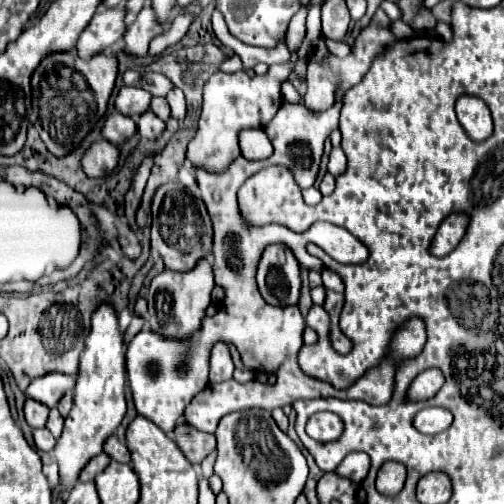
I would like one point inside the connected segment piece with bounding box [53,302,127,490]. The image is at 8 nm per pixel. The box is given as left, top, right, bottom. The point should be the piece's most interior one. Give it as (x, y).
(99, 401)

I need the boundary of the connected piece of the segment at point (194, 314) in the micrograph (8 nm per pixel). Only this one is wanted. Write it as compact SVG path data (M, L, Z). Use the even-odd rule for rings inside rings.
M199 260L191 272L171 274L171 270L163 270L151 280L147 302L147 328L165 336L165 338L191 338L197 334L201 320L205 318L205 308L211 304L213 290L213 270L209 260Z

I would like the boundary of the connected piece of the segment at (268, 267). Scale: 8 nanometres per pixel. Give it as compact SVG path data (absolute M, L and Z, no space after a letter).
M269 244L257 266L261 296L273 306L297 304L301 276L299 262L285 244Z

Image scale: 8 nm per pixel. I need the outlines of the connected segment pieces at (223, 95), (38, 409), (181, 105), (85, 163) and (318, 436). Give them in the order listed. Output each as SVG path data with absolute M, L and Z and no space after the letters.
M293 52L289 62L273 64L269 66L269 72L265 76L253 78L249 78L243 70L235 74L215 72L203 88L203 110L197 124L197 134L189 142L187 160L191 162L191 166L203 166L211 172L225 170L227 164L239 156L237 132L243 128L263 128L275 116L279 106L283 104L281 84L293 72L299 60L301 56Z
M27 400L25 402L25 420L31 428L43 428L45 422L47 422L47 414L49 414L49 408L45 404L39 404L35 400Z
M173 88L171 94L167 94L165 98L169 102L171 116L177 118L177 120L183 120L183 116L185 116L185 98L183 98L183 92L179 88Z
M101 140L91 144L89 150L83 154L81 168L89 178L99 178L111 172L117 166L117 160L119 160L119 150L111 142Z
M317 412L307 422L307 430L313 430L315 440L335 440L343 430L343 422L333 412Z

